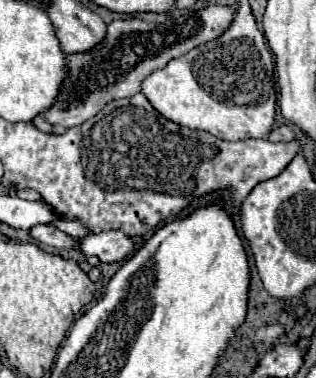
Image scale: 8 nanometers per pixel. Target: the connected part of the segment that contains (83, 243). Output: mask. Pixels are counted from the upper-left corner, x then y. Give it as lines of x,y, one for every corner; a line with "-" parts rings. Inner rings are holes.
106,231
98,235
88,235
80,239
78,243
80,251
86,257
96,255
100,257
102,263
114,263
114,261
126,259
126,255
134,251
134,245
136,245
136,239
124,235
122,231

